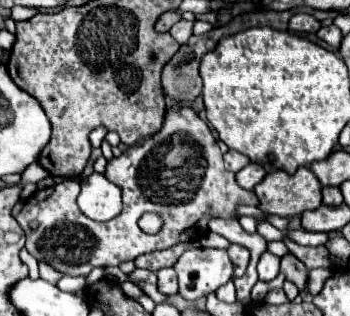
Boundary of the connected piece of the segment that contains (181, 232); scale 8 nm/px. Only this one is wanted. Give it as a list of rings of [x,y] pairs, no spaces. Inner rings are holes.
[[[168,107],[162,129],[142,143],[128,147],[120,157],[114,157],[107,163],[104,175],[122,189],[124,203],[122,213],[106,223],[90,221],[78,209],[76,181],[38,189],[26,199],[16,221],[26,233],[26,249],[30,255],[66,275],[88,275],[94,267],[120,265],[134,261],[142,253],[168,249],[182,241],[196,241],[208,233],[210,215],[230,219],[236,217],[234,211],[238,205],[258,205],[256,195],[242,189],[234,173],[224,169],[222,151],[210,127],[192,107]],[[144,211],[154,211],[164,219],[160,233],[148,235],[138,227],[138,219]],[[30,221],[38,221],[40,227],[32,231],[28,227]]]

